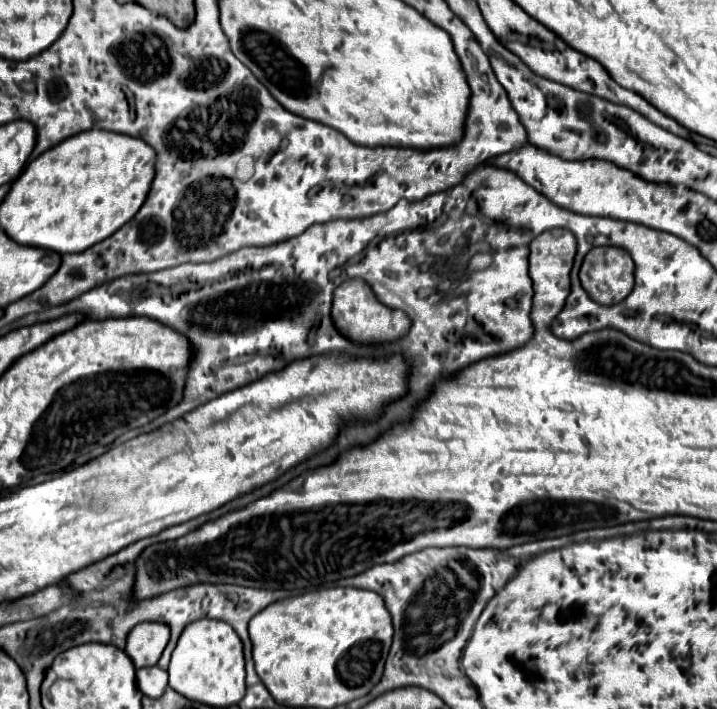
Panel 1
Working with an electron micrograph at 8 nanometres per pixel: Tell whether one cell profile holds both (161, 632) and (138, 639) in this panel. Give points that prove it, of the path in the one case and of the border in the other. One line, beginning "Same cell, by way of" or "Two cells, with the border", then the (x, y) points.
Same cell, by way of (149, 646)

